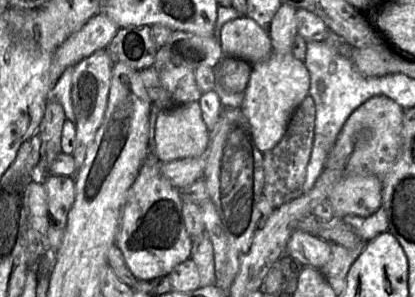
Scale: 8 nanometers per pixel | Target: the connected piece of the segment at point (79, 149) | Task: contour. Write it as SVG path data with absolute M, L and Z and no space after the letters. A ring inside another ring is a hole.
M100 49L74 66L71 88L71 101L75 114L76 146L73 152L77 171L83 165L87 150L101 126L108 104L112 69L115 63L107 49Z

